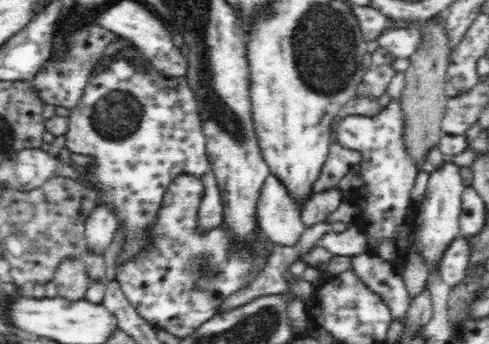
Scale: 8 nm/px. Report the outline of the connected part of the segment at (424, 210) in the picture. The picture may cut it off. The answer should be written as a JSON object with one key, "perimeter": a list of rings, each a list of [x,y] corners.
{"perimeter":[[[451,161],[444,162],[440,168],[436,168],[435,172],[429,176],[424,198],[415,210],[416,218],[412,224],[415,229],[413,244],[416,246],[418,256],[422,256],[429,270],[432,266],[438,267],[446,248],[452,244],[454,238],[461,236],[459,227],[461,197],[466,187],[459,168],[460,166]]]}

